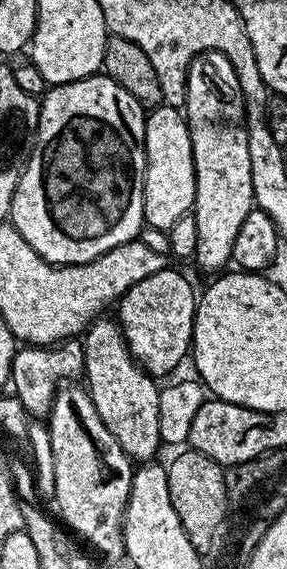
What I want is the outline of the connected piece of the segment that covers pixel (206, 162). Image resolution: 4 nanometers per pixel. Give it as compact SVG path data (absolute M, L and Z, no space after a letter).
M205 50L203 54L197 56L190 64L188 69L188 87L186 88L186 96L184 97L183 113L188 120L188 131L190 132L190 144L192 145L192 155L194 156L194 168L196 169L196 205L194 213L198 220L198 248L194 259L195 265L198 264L204 270L216 270L212 272L220 272L225 269L224 265L232 262L232 253L234 252L234 239L238 237L238 231L242 228L242 224L246 221L246 216L250 216L250 212L254 208L252 197L254 196L254 188L252 187L252 169L250 168L250 148L248 147L248 127L246 125L246 115L244 112L244 93L240 90L240 81L234 72L234 68L230 64L230 60L222 52L217 50Z

